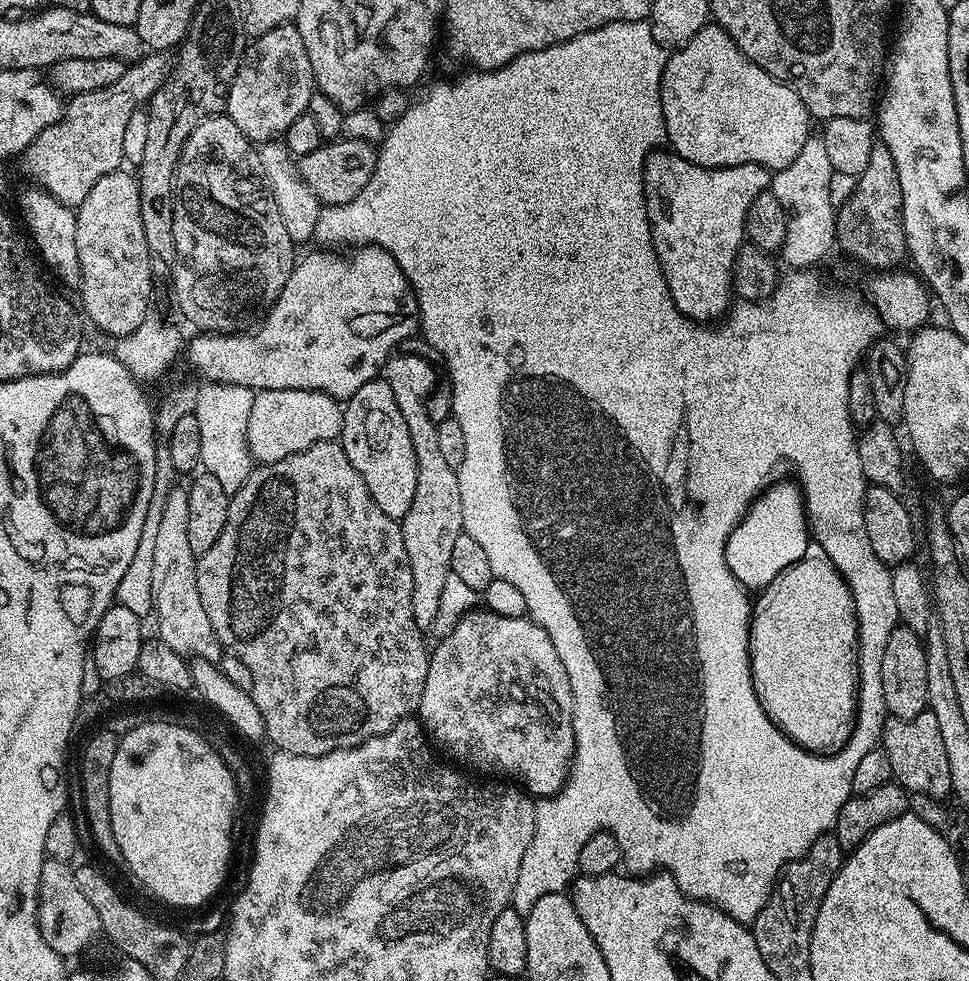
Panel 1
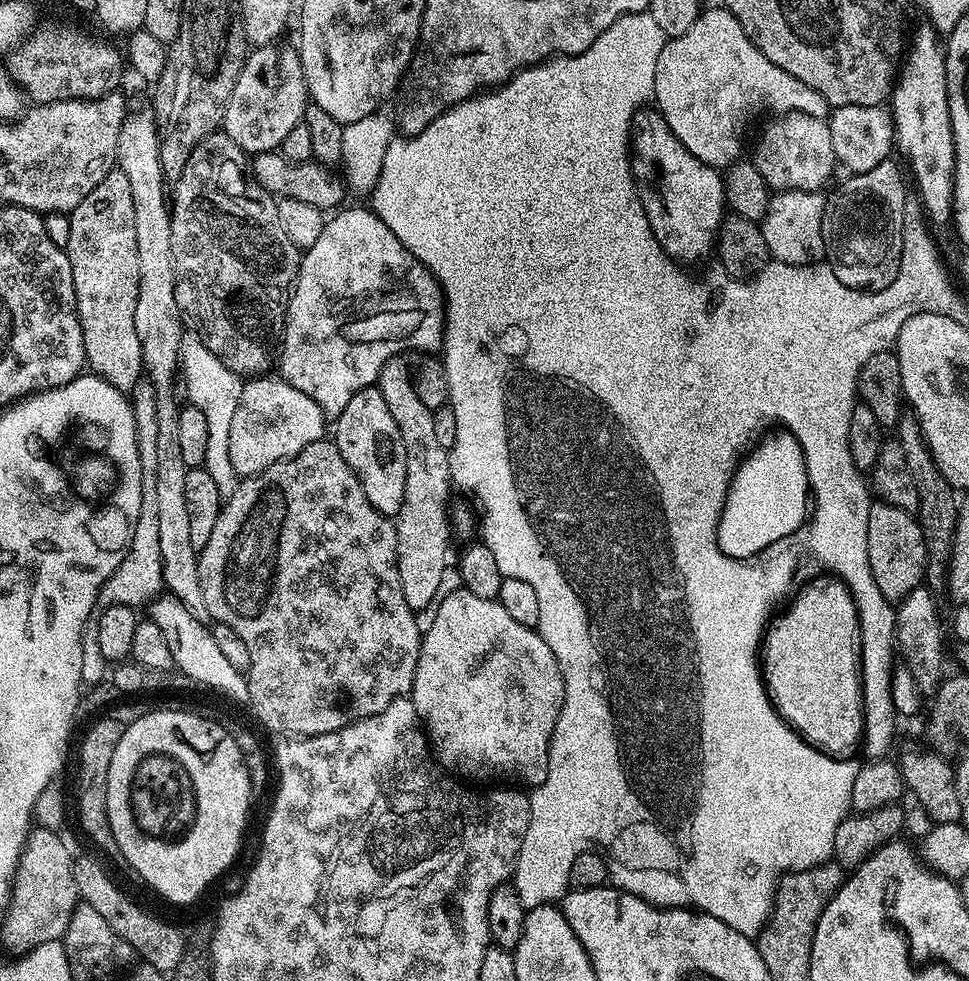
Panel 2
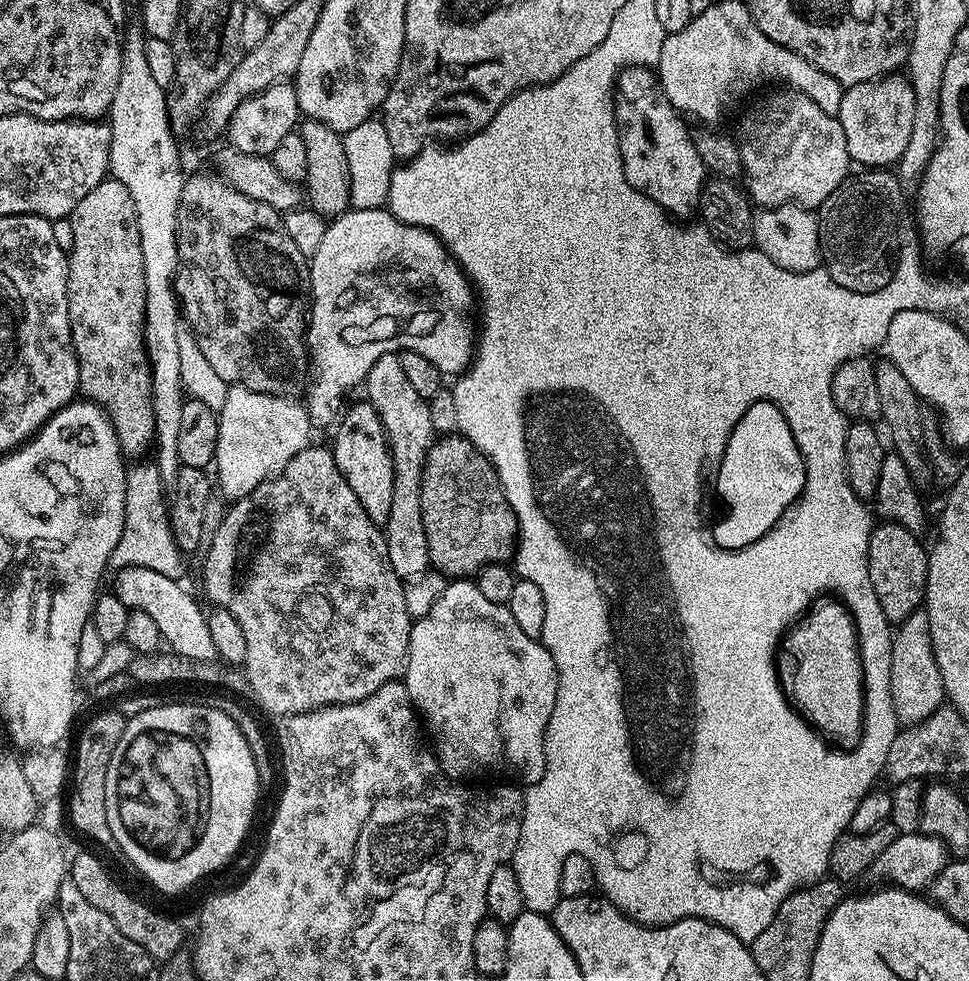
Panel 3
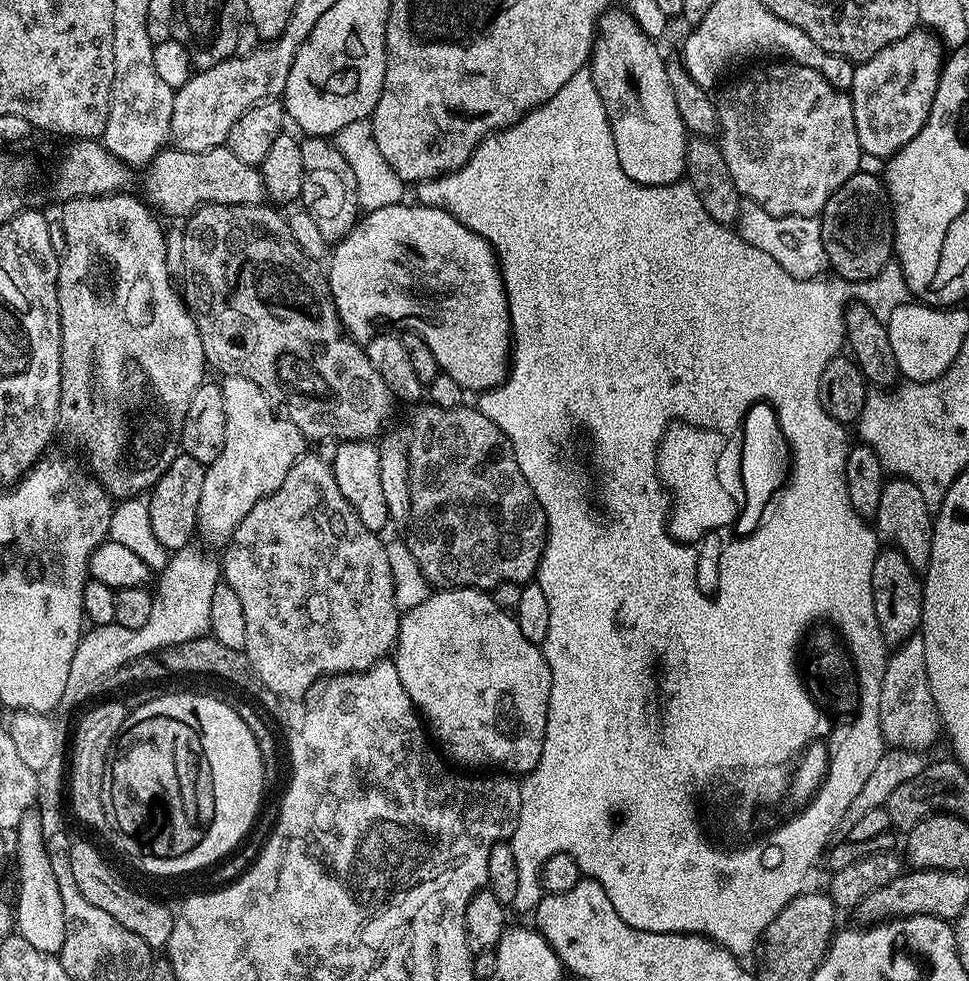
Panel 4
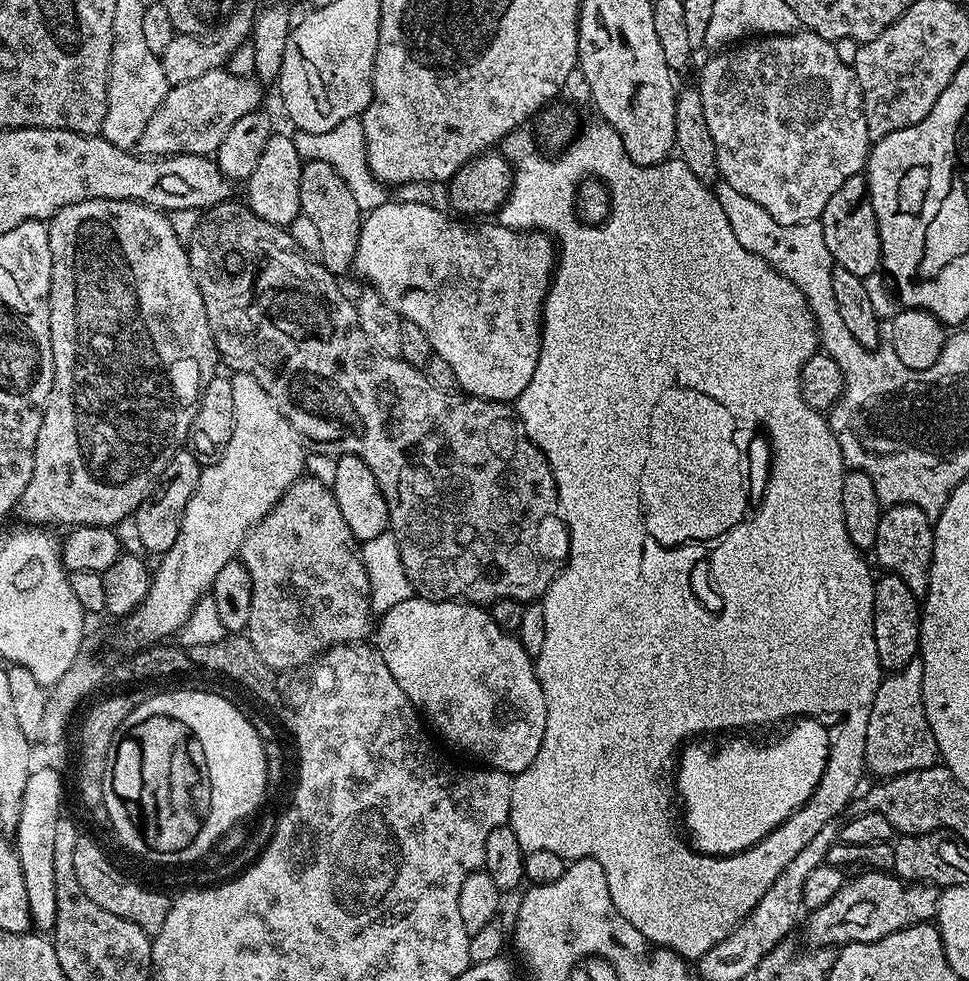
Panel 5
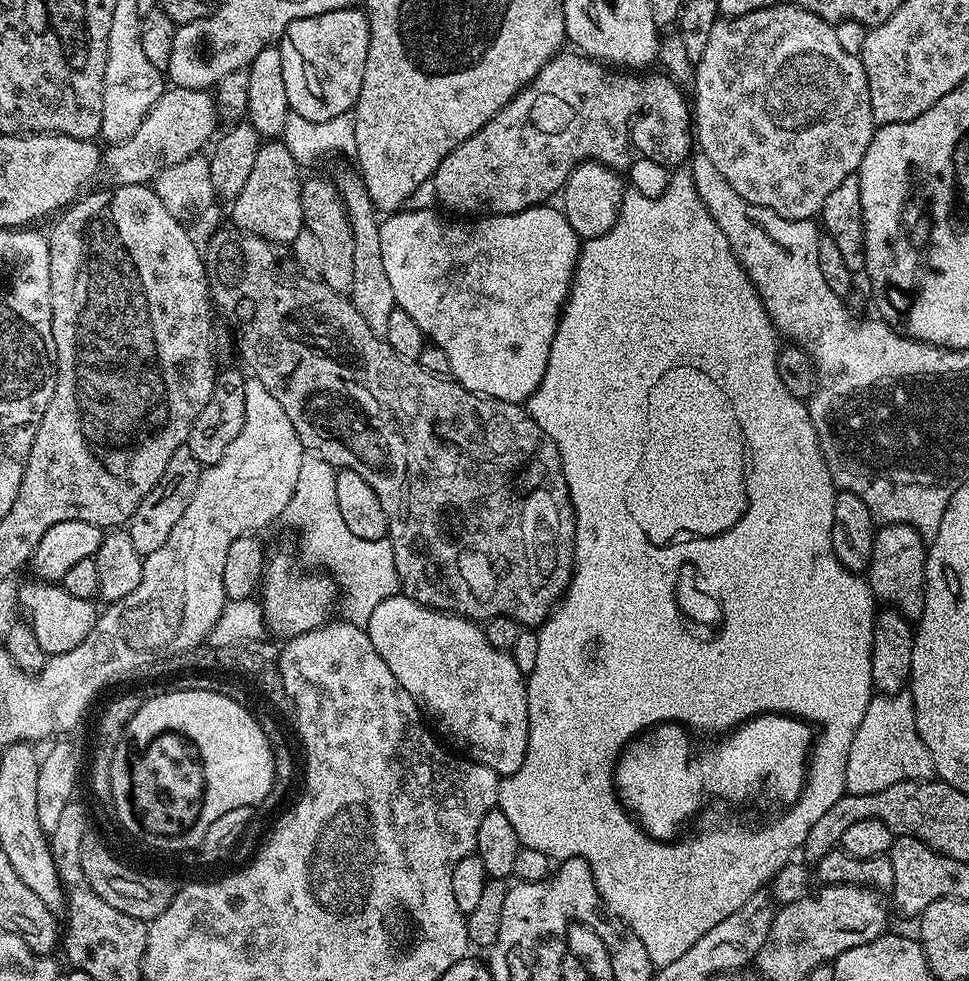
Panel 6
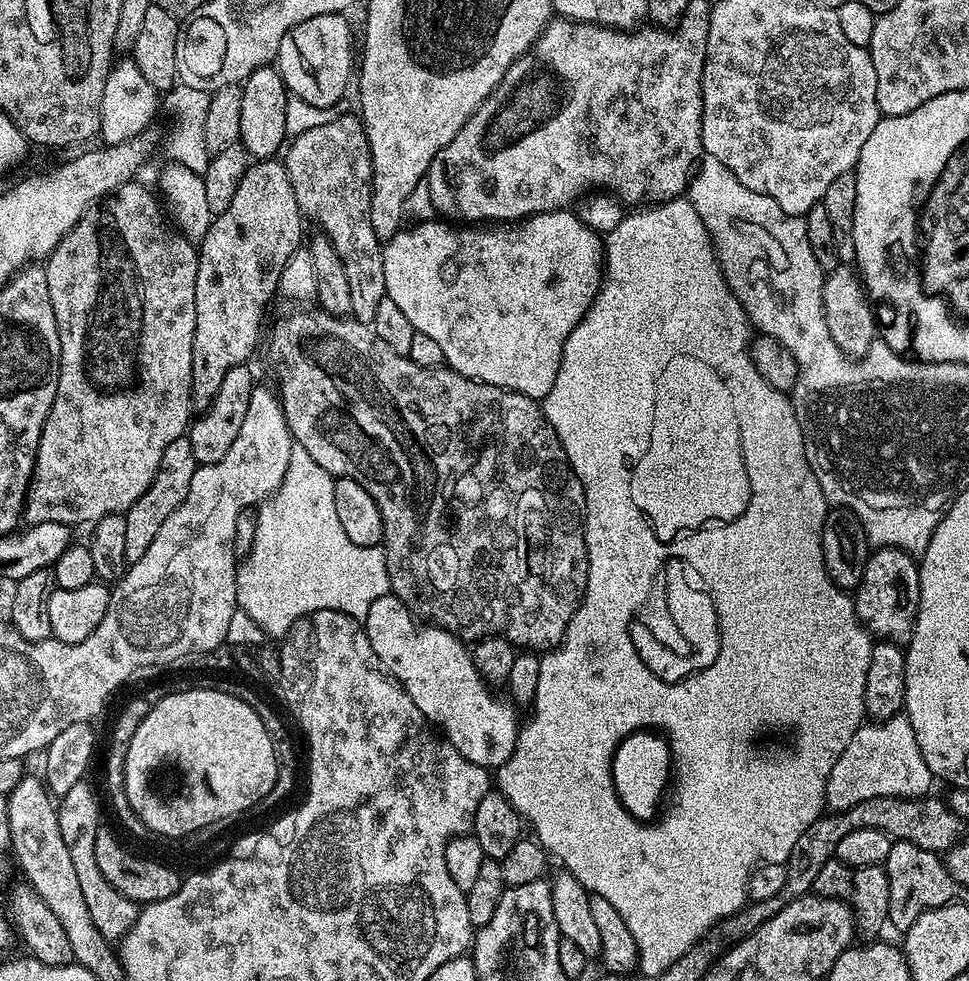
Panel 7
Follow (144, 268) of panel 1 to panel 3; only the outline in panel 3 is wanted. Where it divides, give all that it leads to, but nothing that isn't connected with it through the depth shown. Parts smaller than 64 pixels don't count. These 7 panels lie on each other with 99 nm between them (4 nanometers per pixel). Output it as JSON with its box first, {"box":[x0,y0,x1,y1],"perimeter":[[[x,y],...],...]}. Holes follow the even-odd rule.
{"box":[68,182,156,458],"perimeter":[[[105,182],[94,186],[82,202],[72,211],[72,233],[74,242],[68,258],[68,313],[70,314],[70,326],[72,327],[72,345],[78,358],[78,378],[80,379],[79,391],[83,399],[103,408],[110,418],[110,422],[116,431],[116,437],[120,443],[120,449],[124,451],[125,457],[140,458],[144,451],[153,447],[156,439],[156,419],[154,418],[154,406],[152,405],[152,375],[148,365],[148,355],[144,349],[144,311],[146,310],[146,274],[142,266],[142,242],[138,238],[138,222],[134,210],[134,198],[130,198],[130,190],[126,186],[115,182]]]}

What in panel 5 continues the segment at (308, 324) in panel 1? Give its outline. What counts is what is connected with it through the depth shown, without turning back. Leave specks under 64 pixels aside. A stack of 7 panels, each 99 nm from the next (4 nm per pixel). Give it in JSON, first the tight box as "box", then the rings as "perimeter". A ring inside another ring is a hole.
{"box":[354,202,558,402],"perimeter":[[[389,202],[383,204],[382,206],[378,206],[378,210],[374,210],[373,212],[367,213],[363,217],[362,223],[360,225],[360,237],[358,238],[358,254],[356,255],[356,263],[354,265],[355,275],[365,276],[368,279],[367,283],[371,285],[371,287],[379,290],[384,298],[384,301],[392,307],[393,310],[397,314],[400,315],[405,320],[409,320],[410,322],[414,322],[414,326],[422,326],[422,330],[426,333],[426,338],[430,338],[430,342],[432,343],[432,351],[437,356],[441,356],[442,358],[446,358],[446,362],[450,362],[450,367],[454,369],[454,378],[456,379],[457,385],[467,395],[470,396],[481,396],[484,400],[499,400],[501,402],[514,402],[519,398],[522,394],[522,390],[526,390],[526,386],[530,384],[530,378],[534,376],[534,366],[538,364],[538,358],[540,357],[540,334],[542,331],[542,317],[544,314],[544,299],[546,298],[546,294],[548,293],[548,286],[552,283],[552,278],[554,275],[554,265],[558,259],[557,249],[554,247],[554,241],[551,236],[539,231],[539,230],[524,230],[517,231],[514,228],[507,228],[504,224],[499,222],[493,222],[493,224],[484,224],[488,222],[480,222],[477,228],[471,228],[468,223],[463,219],[457,218],[455,215],[447,216],[444,212],[439,212],[436,208],[431,208],[428,204],[395,204],[395,202]]]}

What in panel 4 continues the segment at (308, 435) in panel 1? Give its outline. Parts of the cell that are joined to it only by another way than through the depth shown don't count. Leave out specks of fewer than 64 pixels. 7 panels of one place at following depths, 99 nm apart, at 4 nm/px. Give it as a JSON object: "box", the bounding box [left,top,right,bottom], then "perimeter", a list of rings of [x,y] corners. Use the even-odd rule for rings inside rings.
{"box":[196,376,306,546],"perimeter":[[[226,376],[219,385],[222,402],[226,402],[226,446],[222,446],[222,454],[205,467],[196,527],[201,537],[204,535],[210,543],[223,546],[257,502],[274,494],[274,490],[286,482],[290,466],[305,455],[306,441],[298,426],[278,414],[272,401],[254,382],[241,376]]]}

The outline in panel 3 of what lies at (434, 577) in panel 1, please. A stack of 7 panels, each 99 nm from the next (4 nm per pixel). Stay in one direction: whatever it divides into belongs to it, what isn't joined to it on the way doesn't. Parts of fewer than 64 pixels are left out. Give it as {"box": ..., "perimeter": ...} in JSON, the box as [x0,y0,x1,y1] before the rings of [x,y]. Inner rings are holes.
{"box":[367,352,434,582],"perimeter":[[[387,352],[378,358],[378,362],[374,362],[374,366],[370,366],[367,388],[367,403],[372,404],[382,418],[394,462],[394,498],[390,500],[390,518],[386,525],[390,566],[394,566],[394,574],[407,582],[423,576],[430,568],[430,550],[426,544],[426,526],[422,520],[424,463],[434,443],[428,400],[413,389],[406,373],[402,371],[399,355],[394,352]]]}

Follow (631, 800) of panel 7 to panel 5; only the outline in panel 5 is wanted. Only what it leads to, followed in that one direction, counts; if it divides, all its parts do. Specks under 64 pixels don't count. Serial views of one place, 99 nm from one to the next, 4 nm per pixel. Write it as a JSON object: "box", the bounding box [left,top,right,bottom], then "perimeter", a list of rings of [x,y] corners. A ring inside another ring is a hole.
{"box":[674,718,832,856],"perimeter":[[[800,718],[795,721],[793,728],[785,730],[781,736],[776,736],[773,740],[751,740],[748,734],[720,734],[715,738],[700,738],[695,741],[693,748],[685,747],[679,753],[678,763],[674,769],[674,792],[678,797],[678,804],[684,807],[684,832],[687,843],[692,851],[699,852],[701,856],[737,856],[748,848],[752,848],[760,840],[765,840],[771,832],[780,824],[785,824],[798,809],[804,807],[804,803],[814,794],[818,782],[822,782],[822,774],[828,768],[828,755],[832,745],[832,734],[827,724],[820,718]]]}

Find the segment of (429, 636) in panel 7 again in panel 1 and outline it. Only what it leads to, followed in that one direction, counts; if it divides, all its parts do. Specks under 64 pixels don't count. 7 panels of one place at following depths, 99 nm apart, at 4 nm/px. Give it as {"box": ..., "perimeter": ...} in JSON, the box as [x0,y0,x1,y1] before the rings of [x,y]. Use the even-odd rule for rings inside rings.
{"box":[418,610,576,798],"perimeter":[[[473,610],[454,626],[454,630],[444,640],[439,641],[430,652],[428,669],[426,670],[426,686],[422,686],[422,698],[418,709],[418,719],[427,735],[437,745],[441,744],[450,755],[480,772],[497,772],[497,777],[511,778],[527,788],[536,798],[555,796],[568,780],[568,769],[572,763],[572,755],[576,753],[574,746],[574,722],[572,721],[572,691],[570,678],[566,674],[566,666],[562,666],[562,658],[558,658],[558,650],[554,650],[554,642],[550,642],[550,634],[542,626],[538,626],[530,618],[502,618],[487,610]]]}

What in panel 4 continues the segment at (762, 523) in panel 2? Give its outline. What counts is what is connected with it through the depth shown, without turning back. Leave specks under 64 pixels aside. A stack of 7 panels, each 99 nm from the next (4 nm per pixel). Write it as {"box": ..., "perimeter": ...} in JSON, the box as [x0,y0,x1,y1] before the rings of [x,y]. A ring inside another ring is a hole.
{"box":[734,402,792,536],"perimeter":[[[767,402],[750,405],[740,422],[740,433],[740,486],[744,490],[744,499],[734,532],[737,536],[751,536],[774,490],[781,488],[788,479],[788,470],[792,467],[792,452],[788,449],[788,439],[778,422],[776,411]]]}

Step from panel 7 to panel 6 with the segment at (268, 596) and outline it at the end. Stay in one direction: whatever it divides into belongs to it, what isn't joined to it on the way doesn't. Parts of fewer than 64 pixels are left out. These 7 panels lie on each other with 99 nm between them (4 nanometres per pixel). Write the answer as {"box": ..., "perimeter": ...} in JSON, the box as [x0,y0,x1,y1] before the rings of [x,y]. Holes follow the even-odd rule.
{"box":[282,454,401,626],"perimeter":[[[305,454],[298,469],[298,486],[294,486],[294,496],[282,516],[284,520],[288,519],[290,527],[300,531],[299,559],[334,577],[337,589],[342,593],[343,619],[367,626],[370,614],[374,614],[374,606],[401,591],[400,579],[394,566],[392,543],[387,538],[358,538],[347,528],[338,510],[338,493],[334,491],[336,474],[337,469],[322,458]]]}

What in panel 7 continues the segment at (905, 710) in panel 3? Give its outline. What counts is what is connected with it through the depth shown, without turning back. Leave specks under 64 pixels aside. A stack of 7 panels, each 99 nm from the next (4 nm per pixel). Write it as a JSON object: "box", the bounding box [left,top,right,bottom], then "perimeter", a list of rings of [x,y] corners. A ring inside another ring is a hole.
{"box":[824,715,934,812],"perimeter":[[[907,715],[891,716],[888,720],[865,722],[860,729],[846,742],[846,750],[834,762],[830,778],[826,782],[824,803],[831,811],[841,812],[866,798],[918,798],[927,796],[933,791],[934,777],[910,726]]]}

